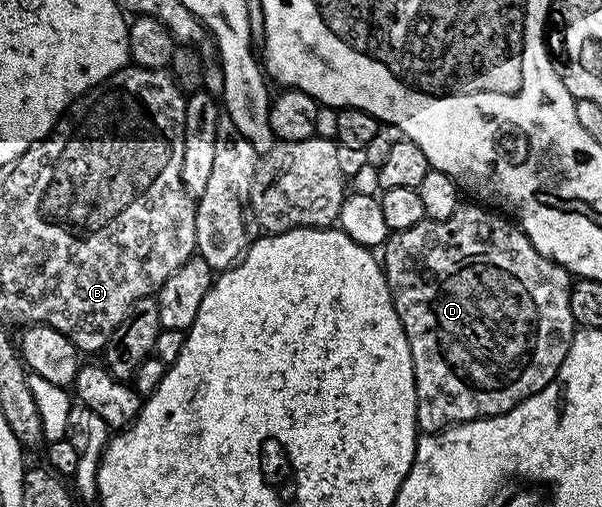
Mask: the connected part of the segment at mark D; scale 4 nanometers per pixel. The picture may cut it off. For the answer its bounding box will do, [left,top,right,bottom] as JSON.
[381,204,577,434]

